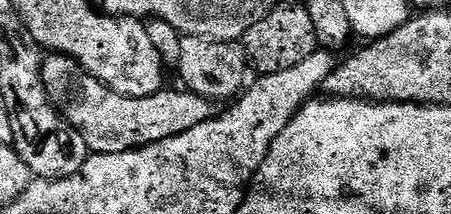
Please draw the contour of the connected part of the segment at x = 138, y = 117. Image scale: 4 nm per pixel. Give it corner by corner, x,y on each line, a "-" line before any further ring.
63,56
49,59
42,69
42,81
51,105
58,108
60,117
80,133
94,154
117,154
149,146
158,140
190,132
190,128
206,124
206,120
215,118
218,113
209,99
183,89
163,88
145,98
127,98
103,86
97,78
85,77
83,86
81,71
69,59

